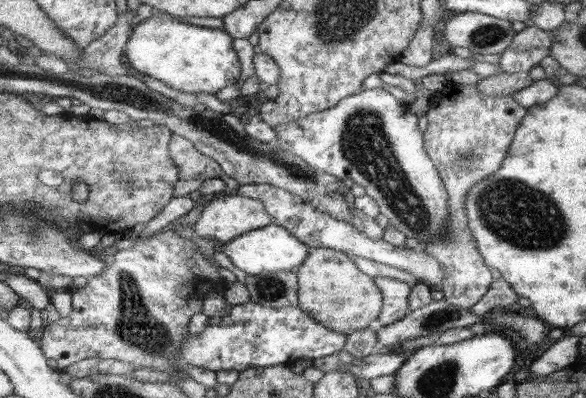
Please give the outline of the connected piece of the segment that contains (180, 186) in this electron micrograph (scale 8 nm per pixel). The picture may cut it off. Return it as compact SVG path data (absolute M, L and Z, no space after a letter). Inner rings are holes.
M174 134L169 149L181 175L175 190L176 197L199 190L206 180L222 176L221 164L211 156L200 152L188 138Z

